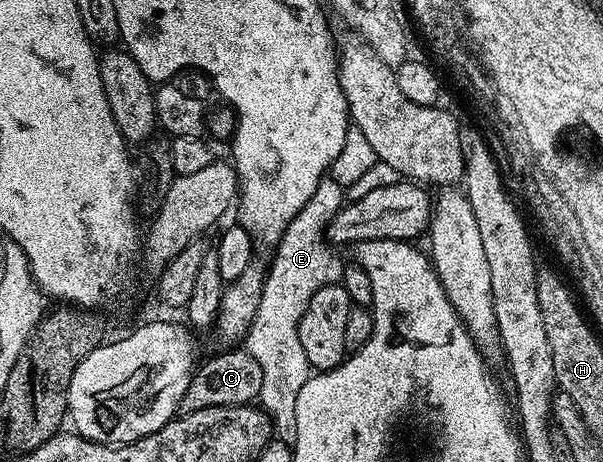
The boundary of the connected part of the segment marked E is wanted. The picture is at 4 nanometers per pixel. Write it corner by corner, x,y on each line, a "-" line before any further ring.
330,175
323,177
317,183
313,195
290,221
282,239
277,244
273,259
269,261
266,279
263,281
261,301
258,303
257,314
253,317
250,330
244,338
243,345
247,353
253,355
261,366
262,385
258,395
260,408
271,418
272,430
276,438
289,446
294,446
297,441
297,396
304,389
304,385
312,378
313,370
306,358
305,350
302,348
299,331
299,323
304,317
305,311
313,295
323,286
336,285
342,282
346,269
345,261
335,255
332,248
325,242
326,228
329,221
335,217
337,211
345,203
344,188

